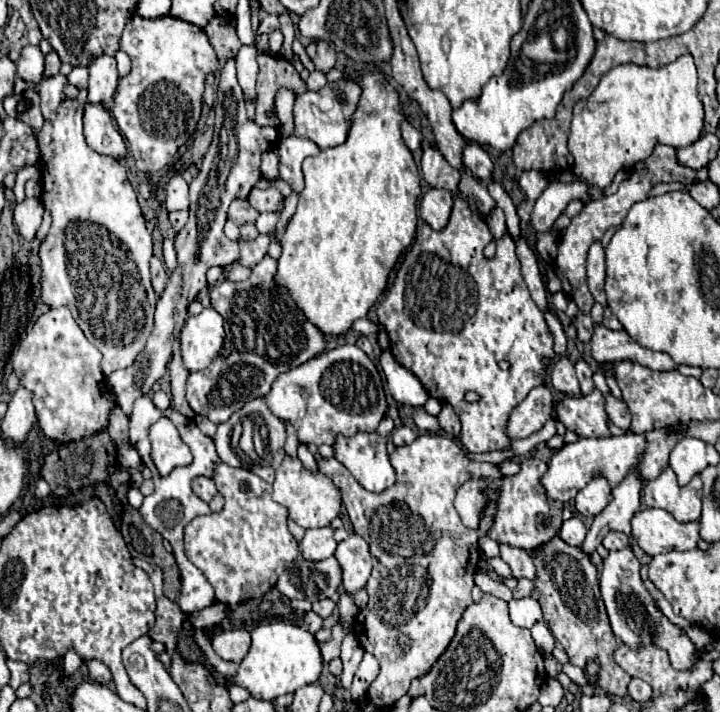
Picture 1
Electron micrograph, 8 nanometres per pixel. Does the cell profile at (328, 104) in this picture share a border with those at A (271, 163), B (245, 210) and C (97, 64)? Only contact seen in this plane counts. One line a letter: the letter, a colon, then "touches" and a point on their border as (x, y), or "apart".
A: apart
B: apart
C: apart

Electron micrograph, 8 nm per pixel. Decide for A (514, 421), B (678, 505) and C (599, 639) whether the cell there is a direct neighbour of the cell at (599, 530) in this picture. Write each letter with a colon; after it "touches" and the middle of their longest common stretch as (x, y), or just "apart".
A: apart
B: touches (641, 493)
C: touches (583, 551)

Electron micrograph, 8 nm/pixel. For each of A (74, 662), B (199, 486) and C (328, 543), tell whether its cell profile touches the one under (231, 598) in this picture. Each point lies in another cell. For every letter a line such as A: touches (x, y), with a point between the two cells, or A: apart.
A: apart
B: touches (215, 484)
C: touches (299, 550)

